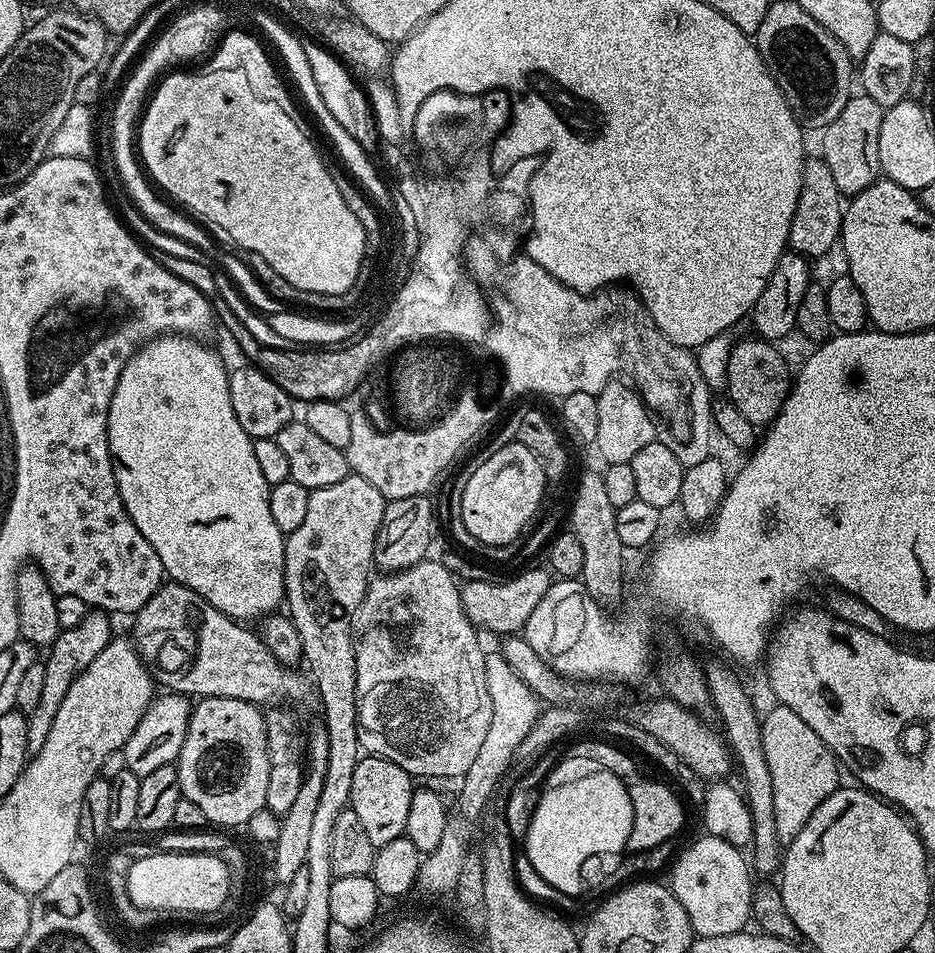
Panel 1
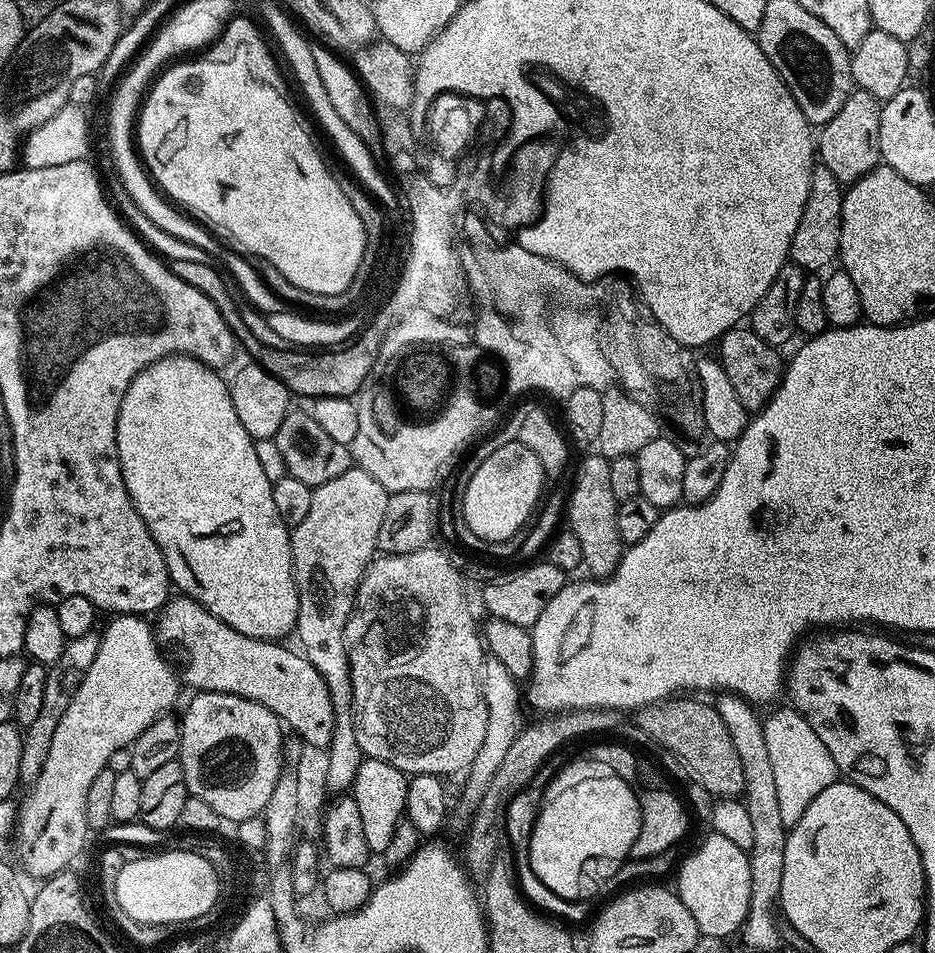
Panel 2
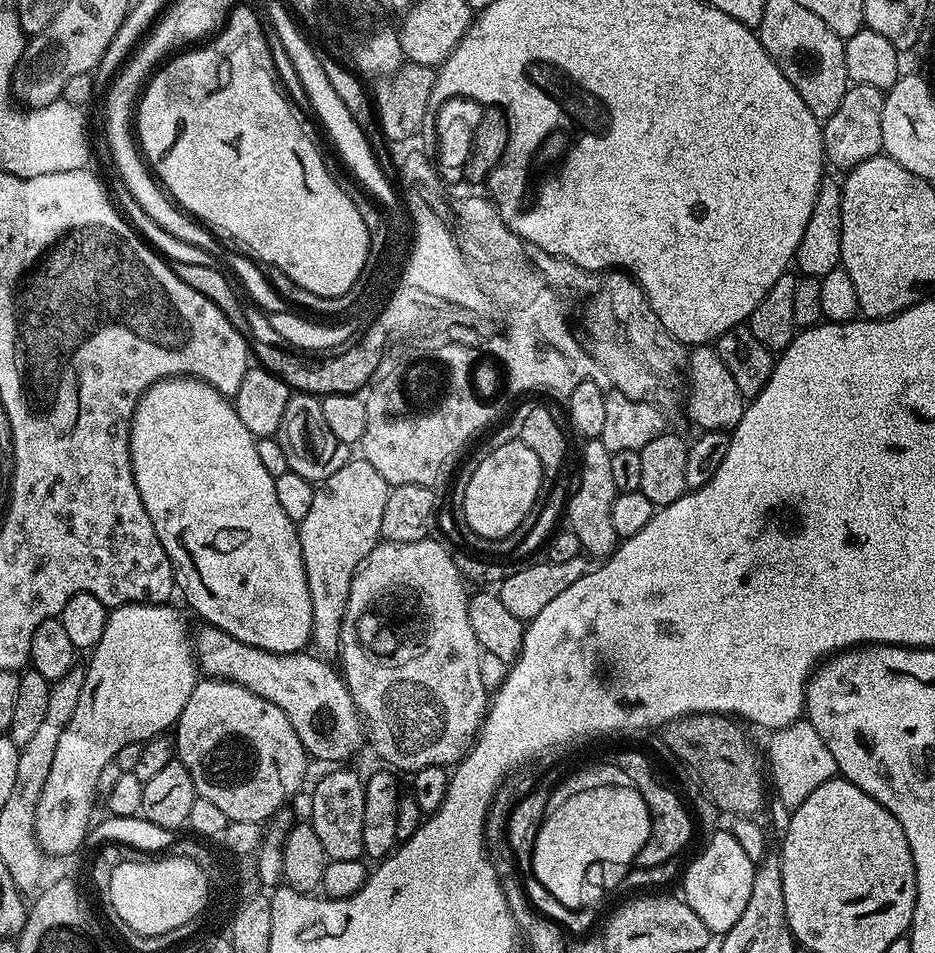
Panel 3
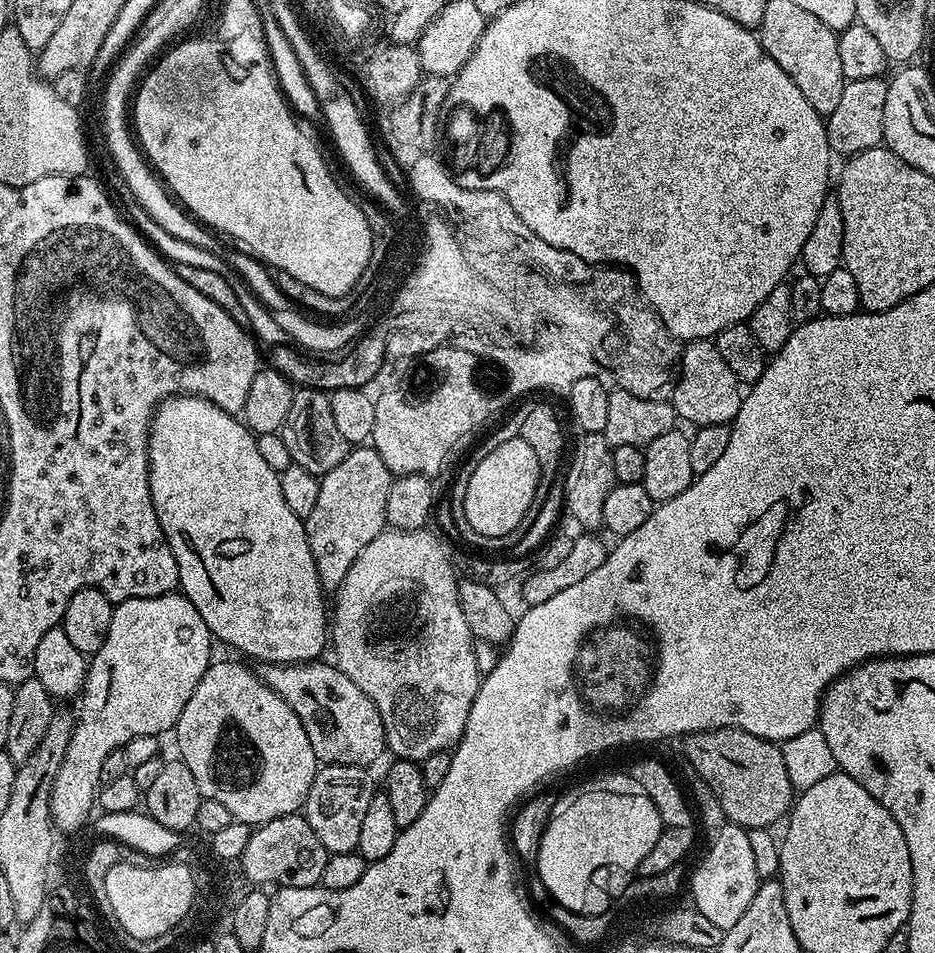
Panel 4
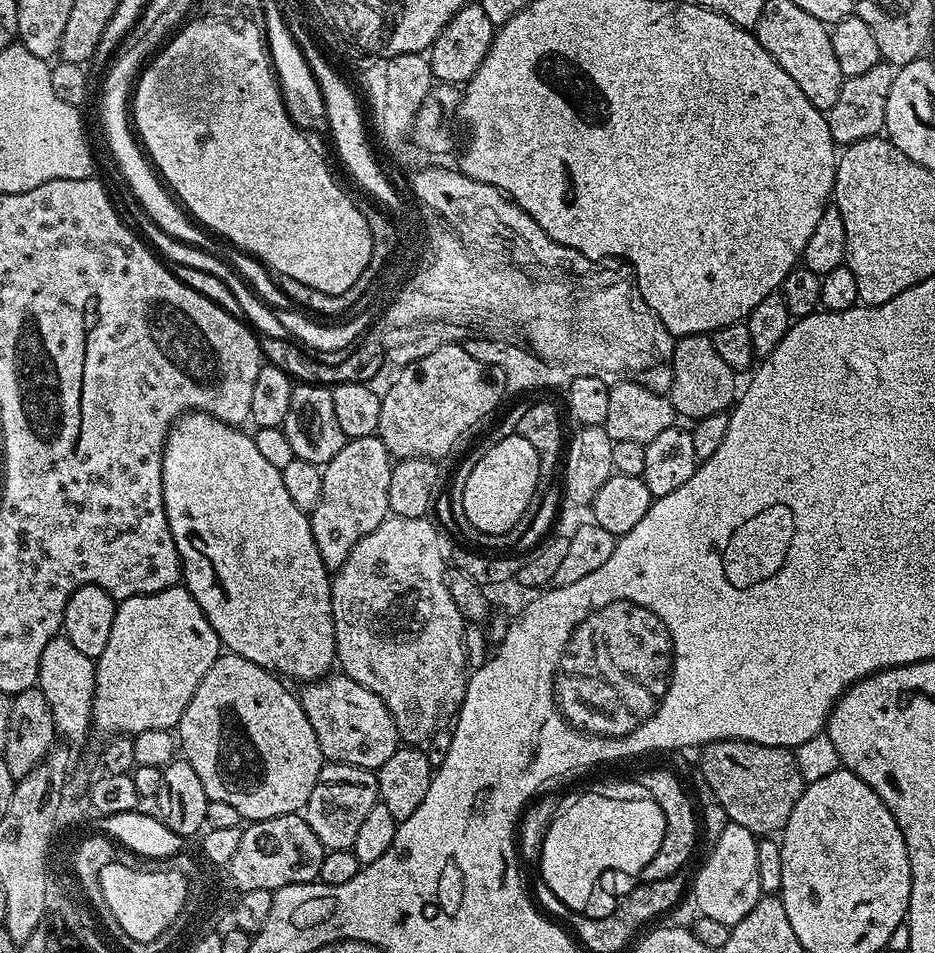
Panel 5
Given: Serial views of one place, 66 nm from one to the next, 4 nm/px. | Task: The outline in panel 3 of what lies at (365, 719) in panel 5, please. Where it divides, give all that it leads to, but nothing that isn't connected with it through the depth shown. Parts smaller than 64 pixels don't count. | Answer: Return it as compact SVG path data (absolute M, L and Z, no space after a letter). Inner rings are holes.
M200 626L200 629L195 629L194 651L199 671L205 677L229 680L238 686L246 686L246 690L266 698L266 702L274 702L274 706L278 706L282 710L282 714L286 714L286 718L290 718L290 726L294 726L302 746L308 751L308 755L313 761L348 760L360 747L365 747L364 721L361 720L360 712L354 706L354 698L346 686L343 675L335 667L332 669L328 665L331 663L327 659L308 650L290 654L262 650L258 646L238 642L238 638L211 626Z

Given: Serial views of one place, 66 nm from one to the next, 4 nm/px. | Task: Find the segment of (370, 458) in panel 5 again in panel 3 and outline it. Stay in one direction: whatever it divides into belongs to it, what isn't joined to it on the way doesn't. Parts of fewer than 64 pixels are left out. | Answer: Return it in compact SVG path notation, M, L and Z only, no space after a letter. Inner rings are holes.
M353 458L342 466L342 470L319 481L310 511L306 518L298 521L306 586L310 586L312 603L310 644L325 657L335 657L340 651L340 627L350 594L350 582L364 559L381 543L382 510L386 510L389 491L390 485L374 466L370 466L370 462Z

